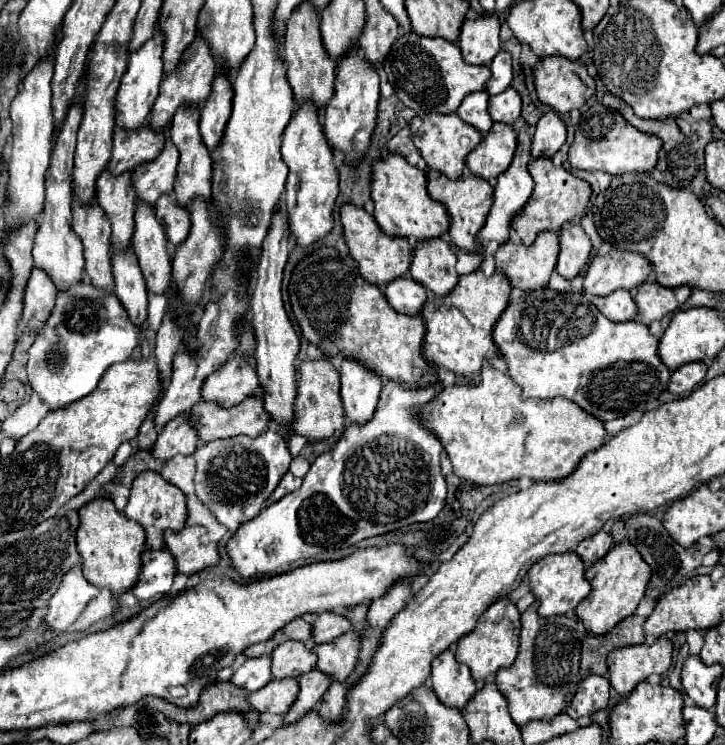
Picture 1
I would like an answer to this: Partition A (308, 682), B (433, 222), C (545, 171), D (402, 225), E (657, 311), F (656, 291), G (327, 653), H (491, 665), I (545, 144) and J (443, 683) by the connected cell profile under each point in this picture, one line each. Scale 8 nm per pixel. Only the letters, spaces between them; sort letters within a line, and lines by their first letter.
A
B D
C
E F
G
H
I
J

